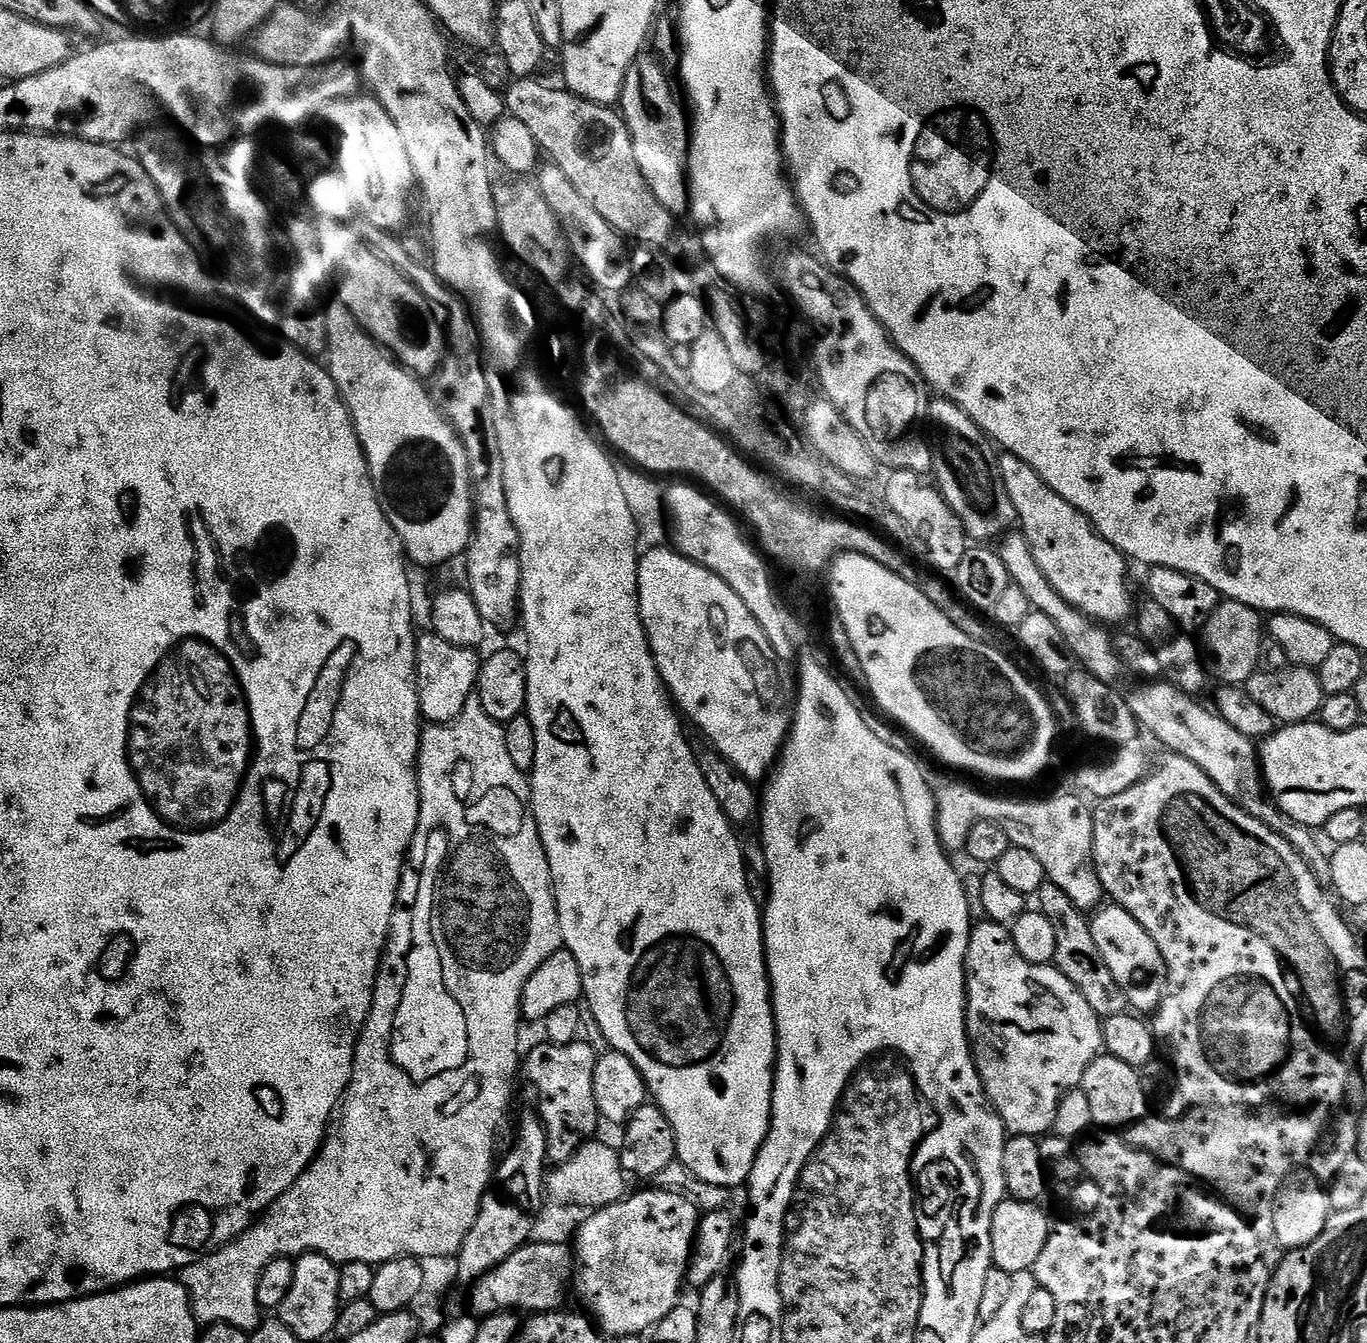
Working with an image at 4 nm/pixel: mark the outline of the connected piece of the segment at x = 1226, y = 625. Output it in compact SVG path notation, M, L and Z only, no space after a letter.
M1224 600L1214 610L1214 614L1208 619L1208 624L1202 629L1203 636L1202 644L1206 649L1211 671L1213 673L1216 671L1224 679L1222 681L1225 685L1247 685L1248 679L1256 675L1261 667L1262 657L1266 651L1265 617L1255 608L1233 600Z

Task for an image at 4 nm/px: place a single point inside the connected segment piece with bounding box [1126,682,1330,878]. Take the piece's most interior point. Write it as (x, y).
(1190, 730)

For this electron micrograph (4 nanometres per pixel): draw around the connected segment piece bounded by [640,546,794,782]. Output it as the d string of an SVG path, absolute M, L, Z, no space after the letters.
M663 546L654 549L653 552L643 553L640 557L640 617L648 635L648 645L652 648L660 677L664 680L664 685L671 691L672 699L677 709L686 717L687 723L689 725L692 723L708 739L705 741L720 752L745 779L751 782L759 782L760 779L763 781L777 767L778 761L785 751L786 741L792 730L794 704L790 696L784 693L784 684L780 681L782 662L774 654L774 646L770 646L770 638L766 638L762 626L758 626L754 614L750 614L750 610L746 608L746 602L742 602L742 598L738 598L738 594L734 594L734 590L730 590L730 586L726 586L726 582L722 582L722 578L718 578L710 570L703 568L701 564L695 564L694 561L677 554L671 547Z

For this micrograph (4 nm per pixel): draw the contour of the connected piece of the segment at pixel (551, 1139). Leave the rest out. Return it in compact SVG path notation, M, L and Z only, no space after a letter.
M544 1042L541 1048L536 1048L532 1053L527 1053L522 1064L522 1072L530 1083L536 1087L540 1100L544 1103L544 1109L538 1113L548 1133L548 1155L553 1161L563 1162L574 1155L579 1148L583 1148L589 1138L595 1137L596 1127L601 1119L601 1114L596 1105L595 1098L595 1070L598 1052L595 1052L585 1042L575 1044L554 1044Z

